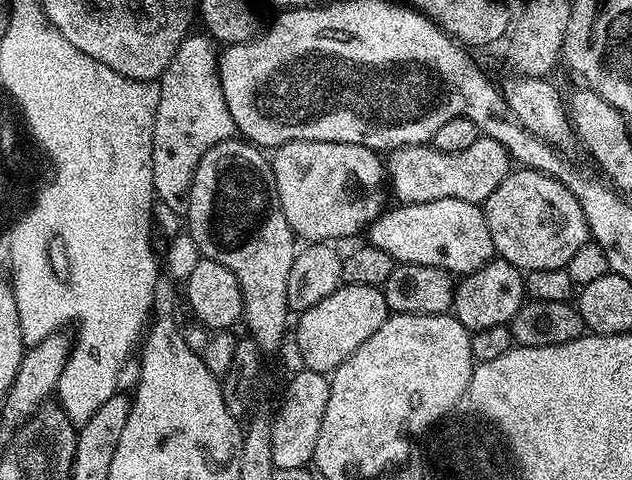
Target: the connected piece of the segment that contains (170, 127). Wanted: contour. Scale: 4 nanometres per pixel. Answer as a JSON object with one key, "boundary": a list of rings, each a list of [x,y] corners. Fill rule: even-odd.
{"boundary":[[[191,34],[182,40],[158,79],[160,100],[152,136],[153,188],[155,197],[178,216],[185,215],[192,174],[200,157],[236,132],[220,90],[217,57],[217,45],[210,36]]]}

